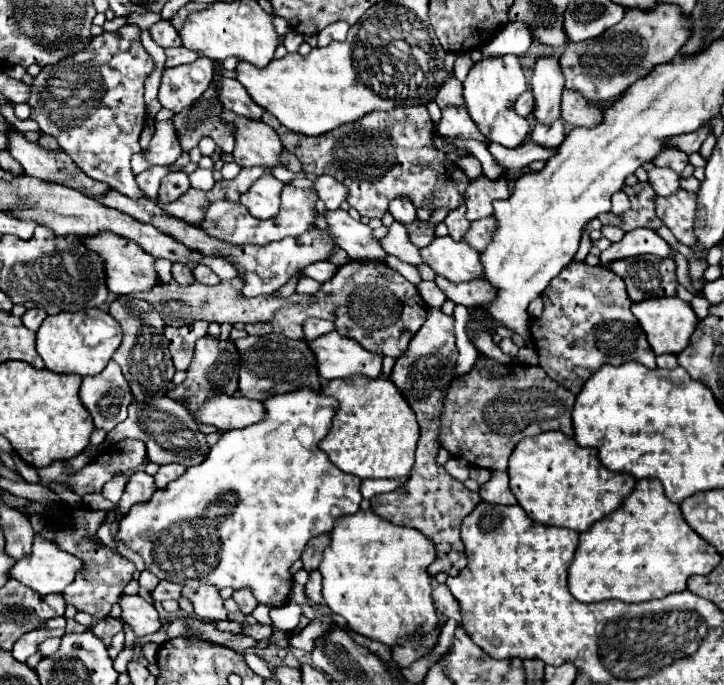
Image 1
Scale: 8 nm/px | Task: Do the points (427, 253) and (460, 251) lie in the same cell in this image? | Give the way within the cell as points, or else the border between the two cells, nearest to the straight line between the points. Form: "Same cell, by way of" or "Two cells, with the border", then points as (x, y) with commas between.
Same cell, by way of (433, 259)

